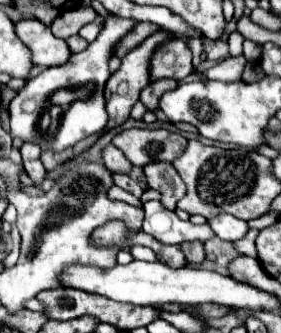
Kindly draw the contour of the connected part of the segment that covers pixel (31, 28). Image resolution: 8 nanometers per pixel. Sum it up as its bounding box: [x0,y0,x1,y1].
[16,19,72,67]

